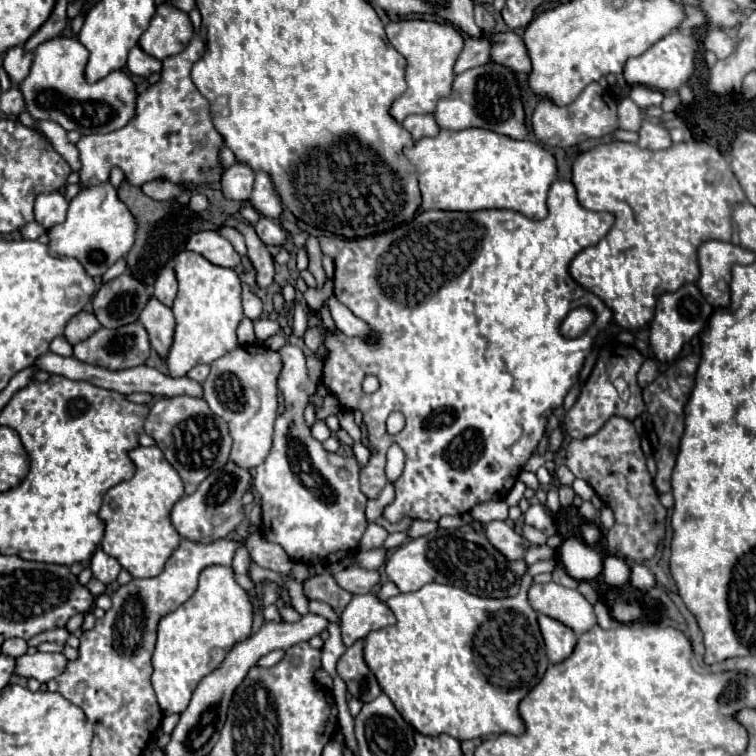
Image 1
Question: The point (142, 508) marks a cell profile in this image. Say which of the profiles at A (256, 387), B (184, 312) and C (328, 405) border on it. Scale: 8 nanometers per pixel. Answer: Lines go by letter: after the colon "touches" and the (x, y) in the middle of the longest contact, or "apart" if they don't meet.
A: apart
B: apart
C: apart

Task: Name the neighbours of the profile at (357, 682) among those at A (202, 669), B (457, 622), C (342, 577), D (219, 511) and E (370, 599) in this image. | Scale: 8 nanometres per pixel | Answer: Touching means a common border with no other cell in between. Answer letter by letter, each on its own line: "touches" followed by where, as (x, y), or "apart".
A: apart
B: touches (369, 667)
C: apart
D: apart
E: touches (355, 641)

